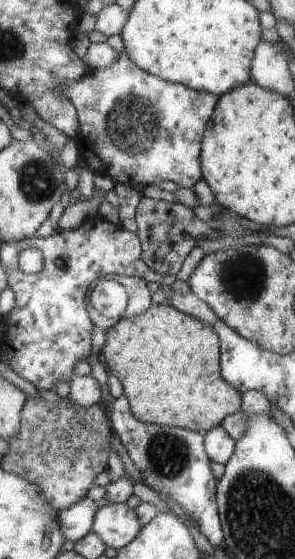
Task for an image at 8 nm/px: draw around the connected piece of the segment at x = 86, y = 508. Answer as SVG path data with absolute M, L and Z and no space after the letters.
M82 498L73 506L58 512L58 523L66 540L77 542L90 533L97 506L90 498Z

